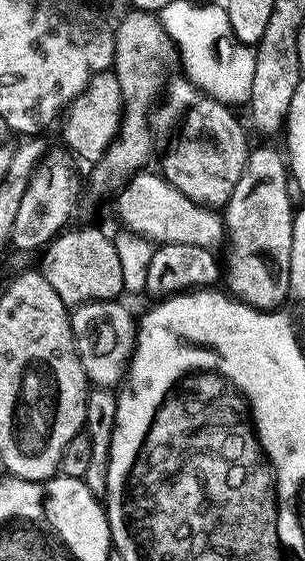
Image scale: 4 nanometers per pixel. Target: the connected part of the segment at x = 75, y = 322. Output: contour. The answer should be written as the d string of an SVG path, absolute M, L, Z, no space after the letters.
M122 301L84 303L73 308L70 324L87 380L98 389L117 388L123 382L135 355L136 319L130 316L129 309Z

